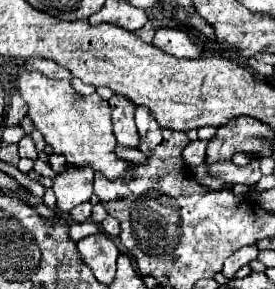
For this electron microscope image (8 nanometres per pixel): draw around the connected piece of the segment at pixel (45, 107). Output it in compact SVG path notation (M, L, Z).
M24 72L20 76L18 92L28 104L28 118L42 132L46 144L50 144L56 154L62 152L70 166L90 166L96 174L102 174L110 180L120 178L126 174L126 170L134 168L134 162L122 160L114 154L116 138L112 132L110 106L98 94L80 96L74 92L70 82L50 80L40 72Z

